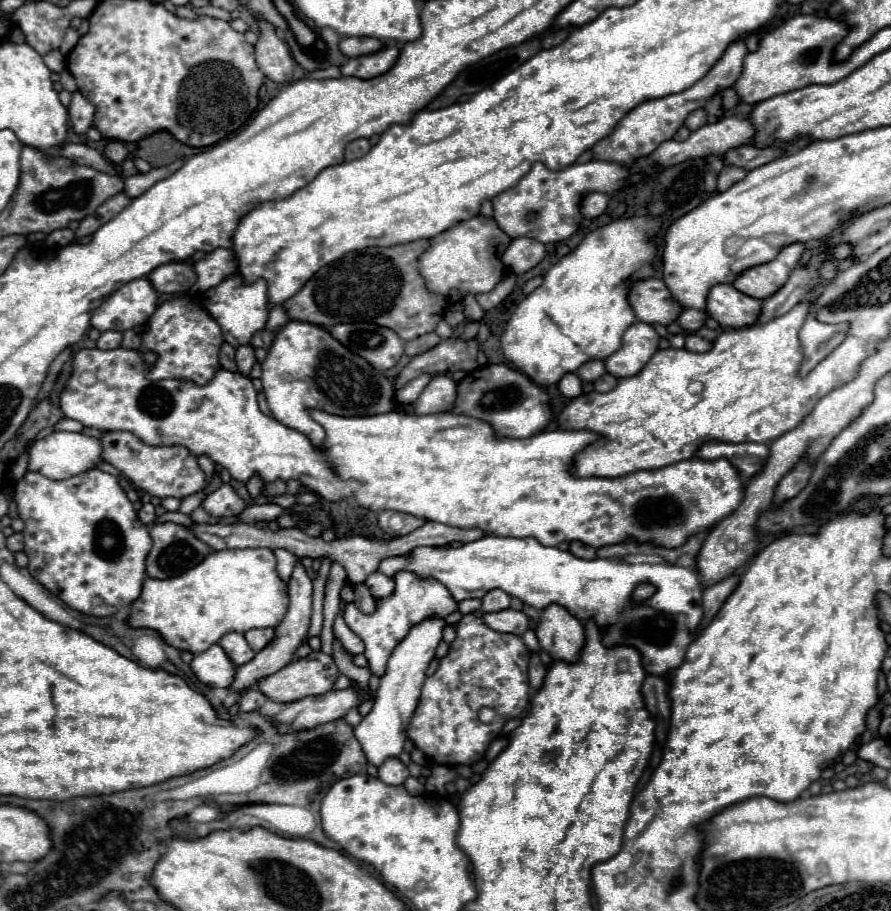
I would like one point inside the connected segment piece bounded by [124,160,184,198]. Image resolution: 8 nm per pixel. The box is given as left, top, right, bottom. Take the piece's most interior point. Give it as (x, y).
(135, 185)

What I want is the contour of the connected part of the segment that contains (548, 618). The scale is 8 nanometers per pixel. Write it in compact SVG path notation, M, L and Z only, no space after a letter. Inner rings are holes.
M552 604L542 612L536 636L540 646L554 660L562 662L576 662L586 640L584 624L580 624L580 620L558 604Z

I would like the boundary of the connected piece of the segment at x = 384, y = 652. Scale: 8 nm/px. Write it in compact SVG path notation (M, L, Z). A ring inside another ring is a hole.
M398 572L394 576L394 592L388 598L376 600L376 610L372 614L362 614L354 602L348 602L344 608L344 622L354 634L358 634L364 640L364 656L368 658L370 672L382 676L392 650L406 638L412 626L420 624L426 618L446 618L454 610L458 610L458 602L450 594L450 590L438 580L422 578L414 572Z

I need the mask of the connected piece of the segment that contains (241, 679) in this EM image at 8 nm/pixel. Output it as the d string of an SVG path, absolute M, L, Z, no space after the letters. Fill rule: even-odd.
M298 562L298 566L294 568L294 574L292 574L292 578L290 578L290 582L288 582L288 594L290 594L290 608L288 608L284 620L276 626L276 636L274 636L274 640L272 640L266 648L262 648L260 652L256 652L256 656L254 656L250 662L238 666L236 678L234 678L232 686L230 686L230 694L228 694L226 702L224 702L226 708L230 708L232 704L238 702L240 692L244 692L246 688L254 686L258 680L262 680L262 678L266 678L266 676L278 672L278 670L284 668L286 664L290 664L292 658L294 658L294 654L296 654L296 650L298 650L298 646L308 640L310 614L312 614L312 580L308 578L308 574L306 574L306 570L304 570L304 566L302 566L300 562Z

